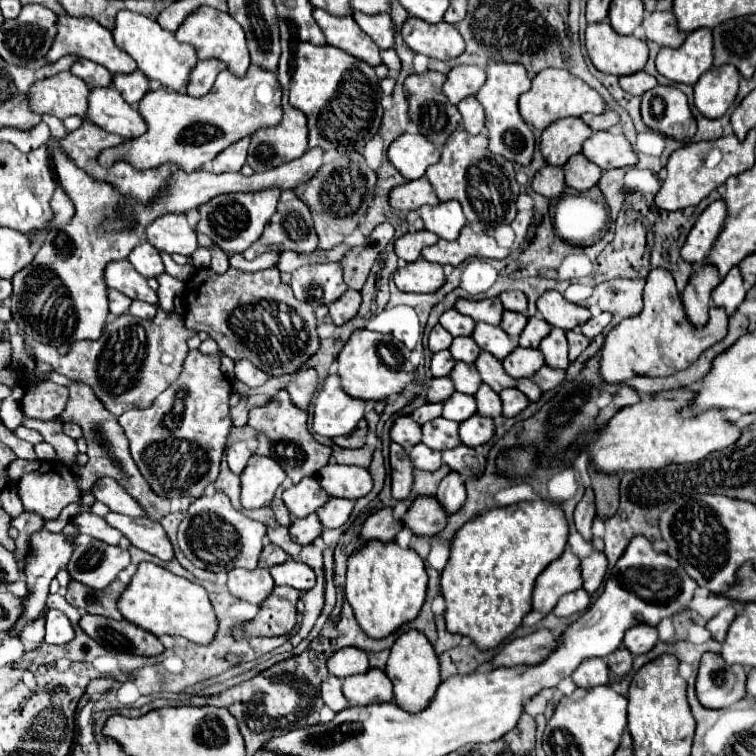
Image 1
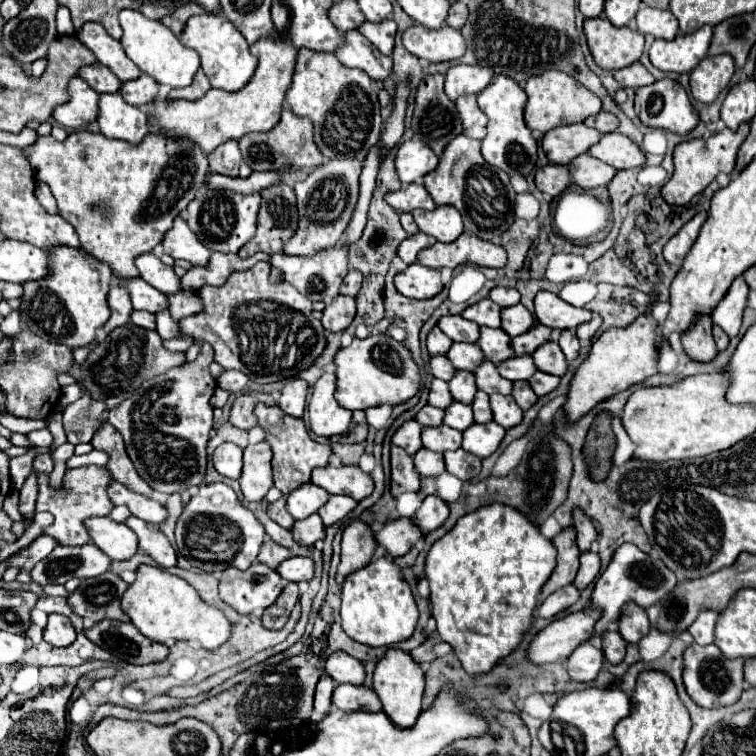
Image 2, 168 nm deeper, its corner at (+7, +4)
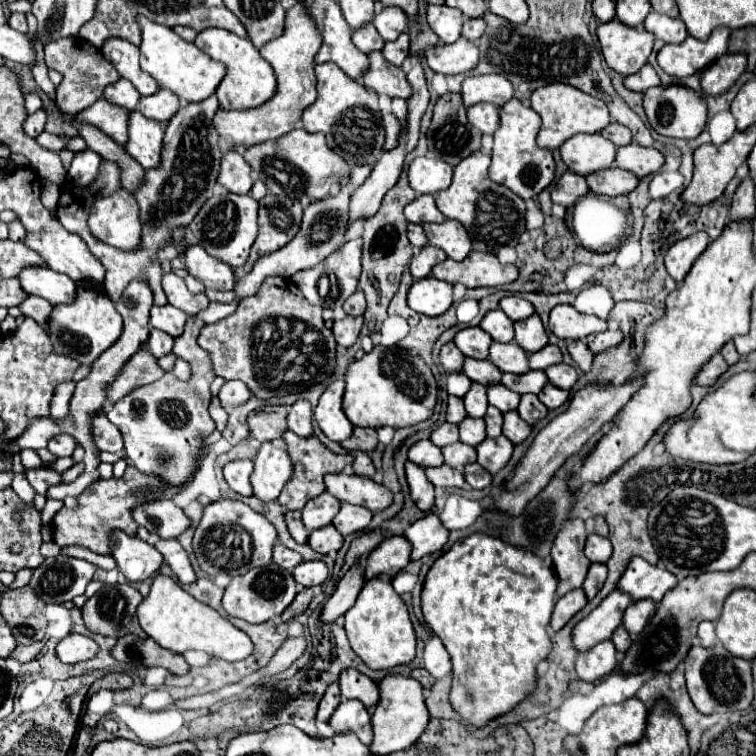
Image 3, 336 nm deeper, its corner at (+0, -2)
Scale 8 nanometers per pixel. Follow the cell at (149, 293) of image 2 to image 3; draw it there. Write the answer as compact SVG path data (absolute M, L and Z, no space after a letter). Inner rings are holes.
M153 304L151 308L151 320L149 320L151 326L165 330L171 336L179 336L183 332L185 320L187 320L187 314L181 312L179 308L173 308L171 304L165 304L165 306Z

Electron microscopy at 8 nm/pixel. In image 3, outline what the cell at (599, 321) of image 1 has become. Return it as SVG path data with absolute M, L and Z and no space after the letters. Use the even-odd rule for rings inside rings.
M605 330L605 332L599 332L599 334L587 336L587 346L589 346L595 354L599 354L599 352L607 350L609 346L617 344L621 338L623 338L621 330Z

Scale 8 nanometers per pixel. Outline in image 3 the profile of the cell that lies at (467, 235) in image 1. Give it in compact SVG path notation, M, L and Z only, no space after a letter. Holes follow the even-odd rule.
M471 250L465 260L443 260L433 268L433 276L449 284L461 282L467 288L477 286L503 286L517 278L517 268L513 264L501 264L491 252Z

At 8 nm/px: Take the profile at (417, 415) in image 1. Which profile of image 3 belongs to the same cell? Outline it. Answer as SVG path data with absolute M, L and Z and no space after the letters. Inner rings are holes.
M443 422L441 426L437 426L433 432L431 432L431 442L437 444L439 448L447 446L447 444L453 444L459 440L459 432L457 432L457 426L455 424L449 424L449 422Z

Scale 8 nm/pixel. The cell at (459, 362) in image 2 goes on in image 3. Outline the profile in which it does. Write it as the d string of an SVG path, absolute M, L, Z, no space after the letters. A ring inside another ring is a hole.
M465 358L463 372L473 382L479 382L483 386L489 386L489 384L495 384L495 382L501 380L501 372L489 360L469 360L469 358Z

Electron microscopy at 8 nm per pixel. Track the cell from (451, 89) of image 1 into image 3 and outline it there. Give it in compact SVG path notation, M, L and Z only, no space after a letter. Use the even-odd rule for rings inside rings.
M487 74L487 76L469 76L463 82L463 104L473 106L477 102L491 102L491 104L505 104L513 96L511 82L501 74Z

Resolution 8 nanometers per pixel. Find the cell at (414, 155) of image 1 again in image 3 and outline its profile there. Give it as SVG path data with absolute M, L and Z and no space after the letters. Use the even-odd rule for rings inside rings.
M436 157L415 158L407 170L409 184L417 194L437 194L451 184L453 168Z

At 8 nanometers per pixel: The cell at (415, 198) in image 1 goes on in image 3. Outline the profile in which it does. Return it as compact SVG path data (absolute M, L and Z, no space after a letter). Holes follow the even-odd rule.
M431 194L417 196L413 202L409 202L409 206L405 206L403 212L405 212L405 218L415 224L445 220L445 216L439 212L439 208L435 204L435 196L431 196Z

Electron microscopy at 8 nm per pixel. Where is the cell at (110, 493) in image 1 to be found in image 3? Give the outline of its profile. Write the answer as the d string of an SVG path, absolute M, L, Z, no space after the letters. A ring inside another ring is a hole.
M153 500L133 508L133 520L161 538L177 538L187 526L189 518L171 500Z

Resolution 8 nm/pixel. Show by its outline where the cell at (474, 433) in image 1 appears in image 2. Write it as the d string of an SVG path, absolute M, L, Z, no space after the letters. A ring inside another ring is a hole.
M488 422L486 426L474 424L474 426L470 426L470 430L464 432L462 448L478 458L488 458L500 446L504 434L506 434L506 430L502 426L498 426L496 422Z

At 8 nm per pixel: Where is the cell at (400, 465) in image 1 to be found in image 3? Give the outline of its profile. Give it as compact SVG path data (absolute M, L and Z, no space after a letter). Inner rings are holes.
M405 462L405 474L407 474L407 482L409 482L409 492L411 492L411 498L413 502L423 510L423 512L429 512L431 506L433 506L433 484L427 480L425 472L421 466L413 464L413 462Z

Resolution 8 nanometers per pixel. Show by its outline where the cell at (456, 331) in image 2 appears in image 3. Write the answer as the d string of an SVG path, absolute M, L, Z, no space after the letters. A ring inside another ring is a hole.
M467 326L455 334L455 346L469 358L487 358L489 356L489 346L491 346L491 336L481 330L479 326Z

